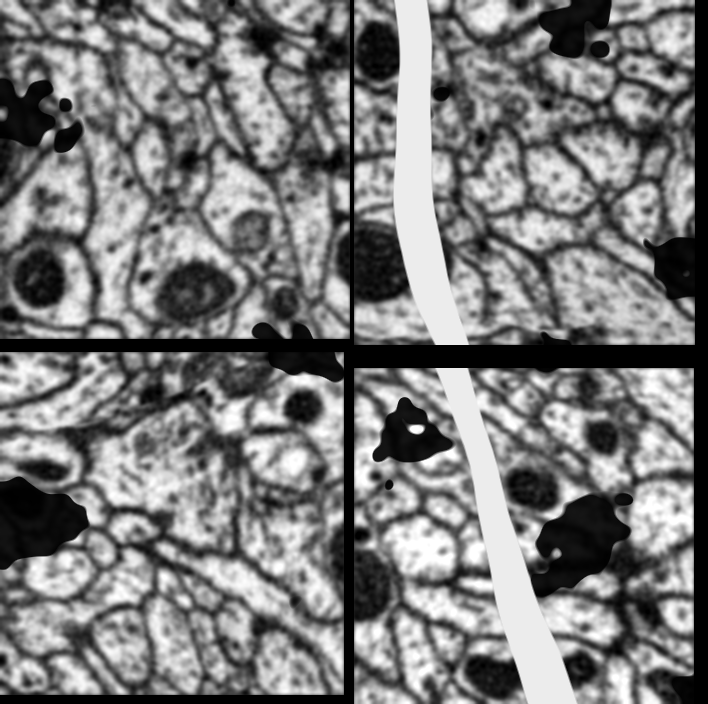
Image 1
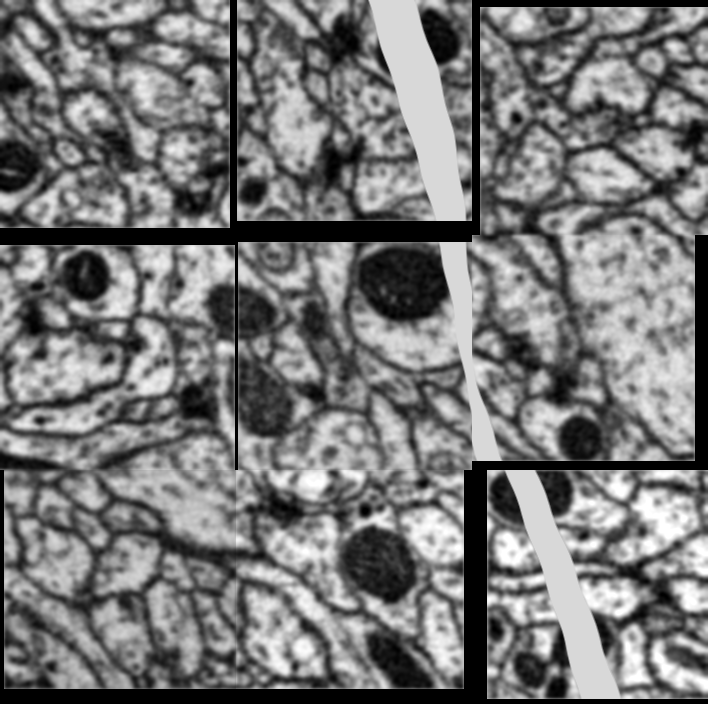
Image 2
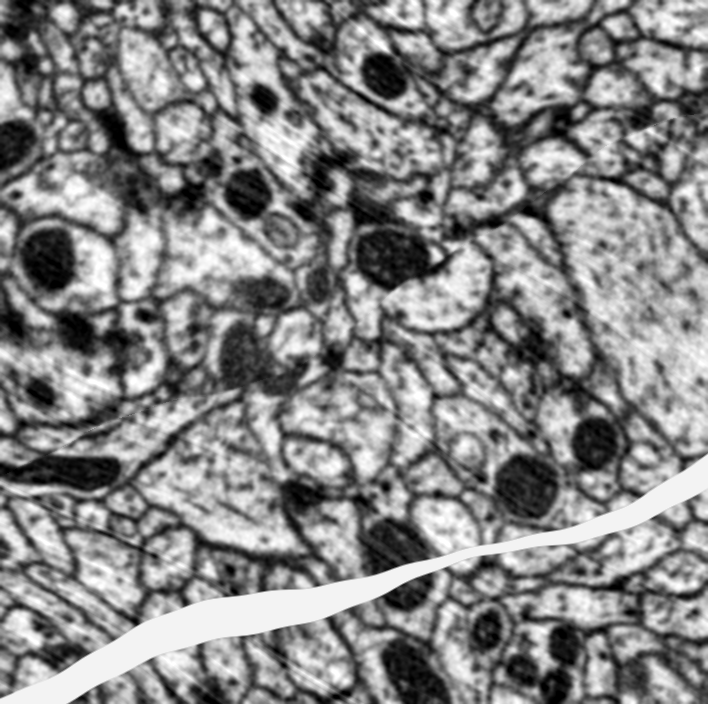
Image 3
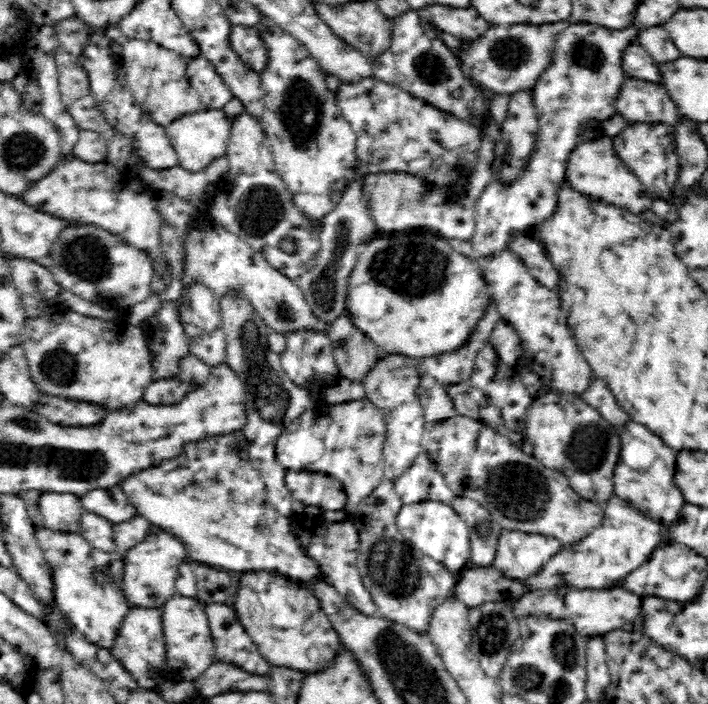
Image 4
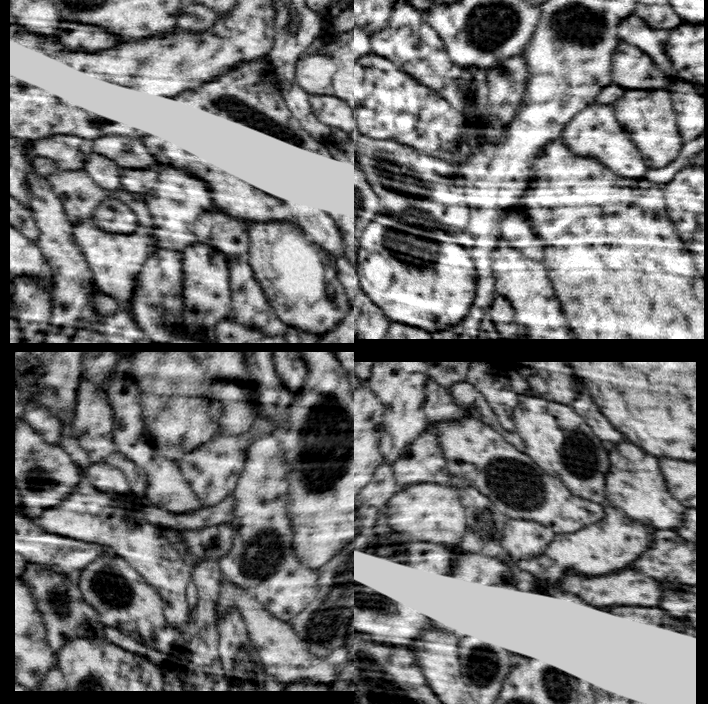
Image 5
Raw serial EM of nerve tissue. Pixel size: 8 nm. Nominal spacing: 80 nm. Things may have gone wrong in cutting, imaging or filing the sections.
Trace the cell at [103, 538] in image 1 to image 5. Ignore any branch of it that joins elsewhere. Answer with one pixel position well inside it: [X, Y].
[106, 172]

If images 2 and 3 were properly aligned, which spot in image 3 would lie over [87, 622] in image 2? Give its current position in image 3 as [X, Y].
[129, 618]

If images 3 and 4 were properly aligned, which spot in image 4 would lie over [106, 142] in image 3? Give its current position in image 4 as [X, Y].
[123, 154]

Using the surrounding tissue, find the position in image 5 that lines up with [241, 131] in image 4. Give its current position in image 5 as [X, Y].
[257, 468]

